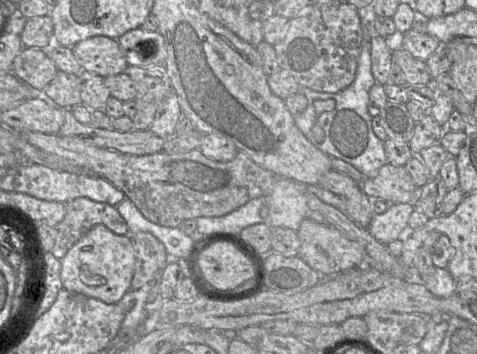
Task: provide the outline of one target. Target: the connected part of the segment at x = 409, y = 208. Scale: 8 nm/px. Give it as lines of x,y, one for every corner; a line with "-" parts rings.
391,204
383,214
374,214
367,231
384,245
403,238
408,232
408,220
415,210
413,204

